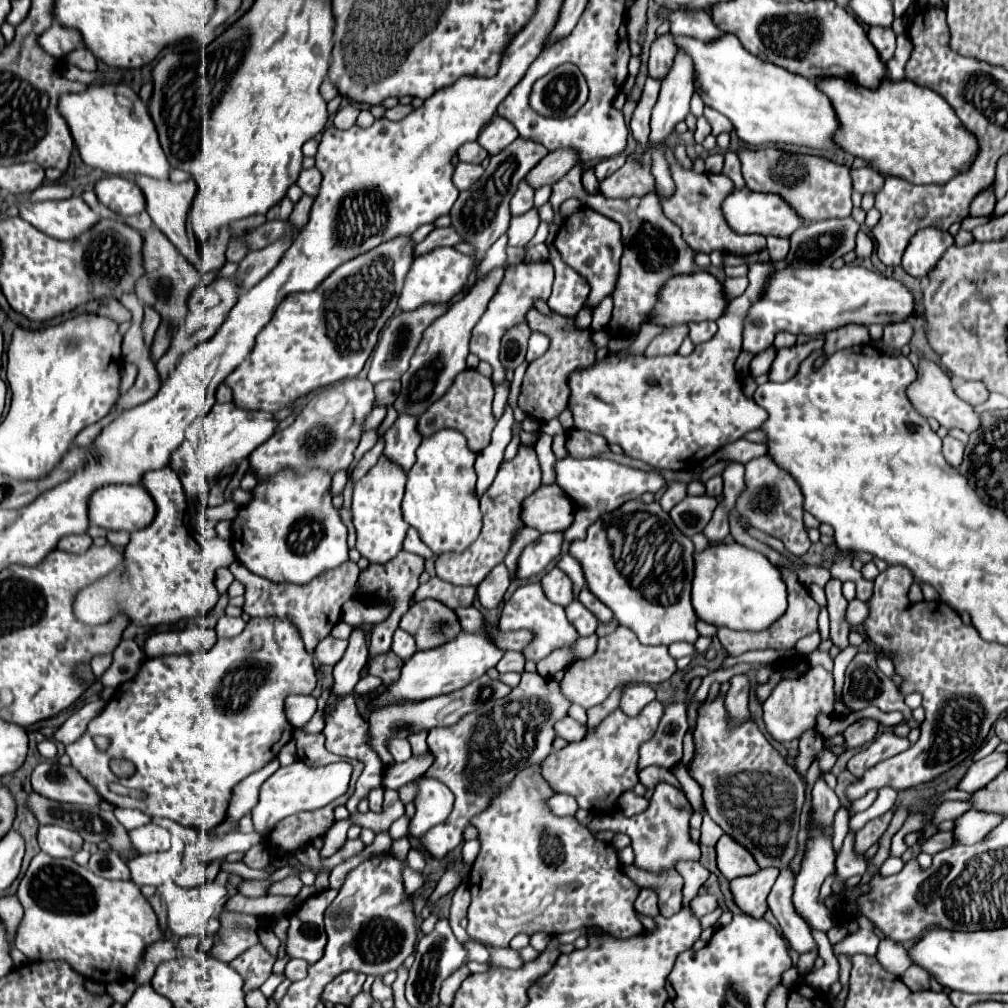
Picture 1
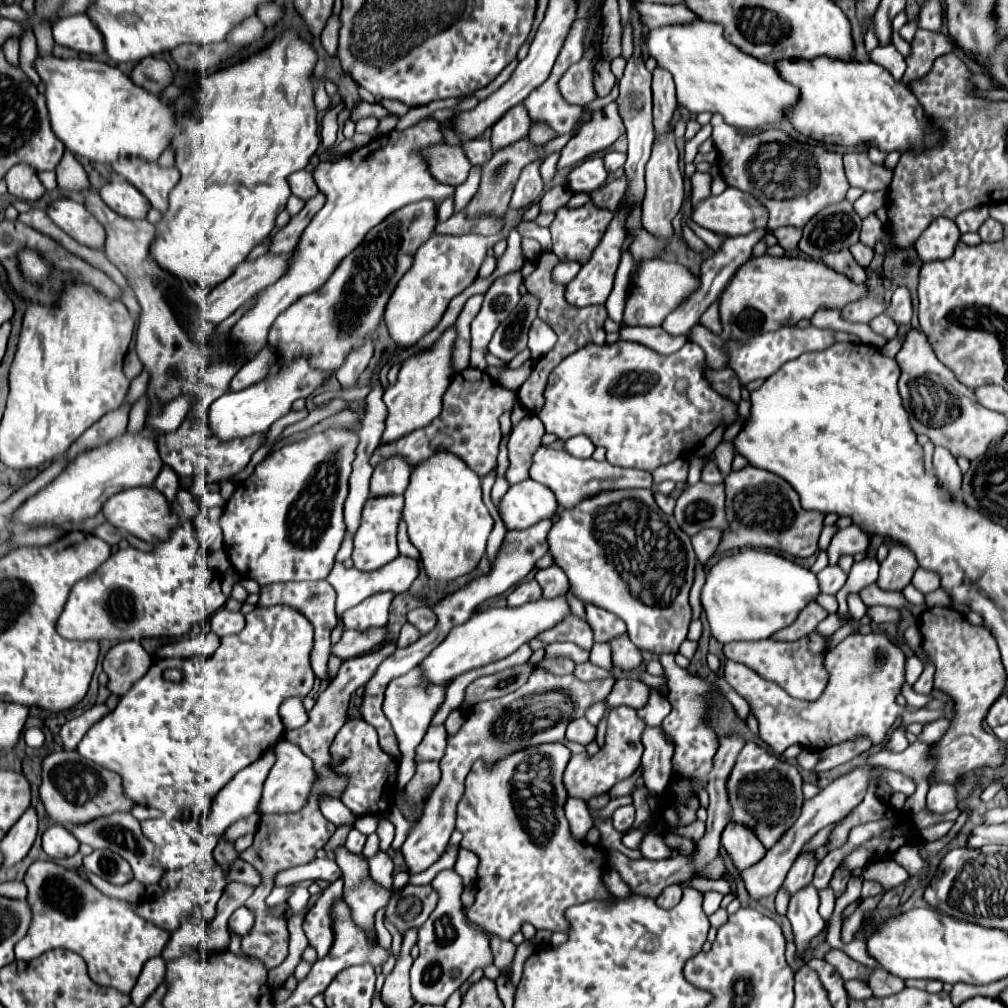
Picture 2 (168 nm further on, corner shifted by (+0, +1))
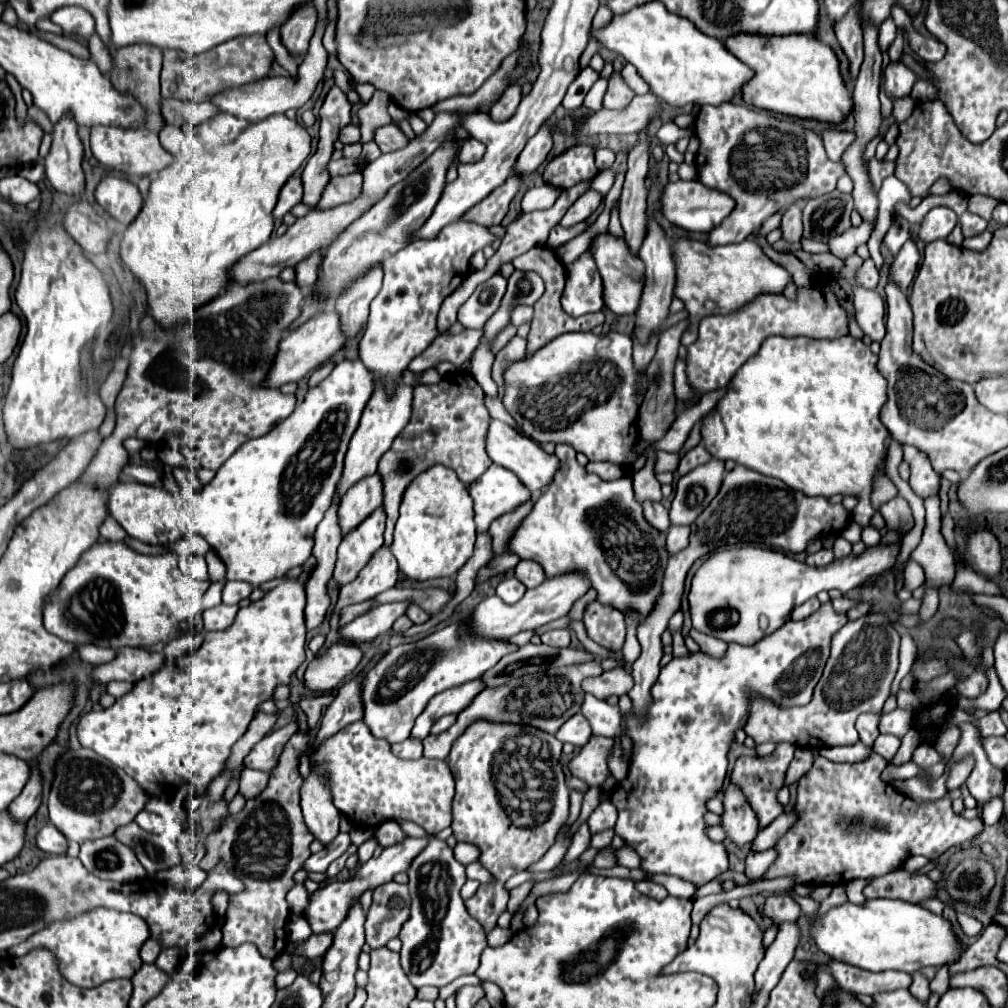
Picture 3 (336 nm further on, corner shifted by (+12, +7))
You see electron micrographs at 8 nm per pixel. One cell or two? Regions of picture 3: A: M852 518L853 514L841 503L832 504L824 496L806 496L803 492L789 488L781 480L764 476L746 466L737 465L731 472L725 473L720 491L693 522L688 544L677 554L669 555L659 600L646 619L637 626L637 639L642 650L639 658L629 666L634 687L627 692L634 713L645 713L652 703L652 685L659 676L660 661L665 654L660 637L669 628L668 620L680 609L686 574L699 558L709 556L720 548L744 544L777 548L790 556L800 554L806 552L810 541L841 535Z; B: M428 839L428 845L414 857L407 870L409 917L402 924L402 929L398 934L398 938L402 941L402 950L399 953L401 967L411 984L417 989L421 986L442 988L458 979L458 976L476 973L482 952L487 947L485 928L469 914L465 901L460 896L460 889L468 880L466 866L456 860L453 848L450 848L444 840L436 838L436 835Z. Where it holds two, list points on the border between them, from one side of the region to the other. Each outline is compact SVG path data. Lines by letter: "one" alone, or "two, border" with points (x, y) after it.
A: one
B: one

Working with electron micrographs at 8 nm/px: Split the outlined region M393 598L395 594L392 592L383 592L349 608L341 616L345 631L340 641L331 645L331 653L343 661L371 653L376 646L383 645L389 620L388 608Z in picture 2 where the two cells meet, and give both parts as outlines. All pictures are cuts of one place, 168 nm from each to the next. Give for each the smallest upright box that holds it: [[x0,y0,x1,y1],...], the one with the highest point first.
[[342,592,395,631],[331,626,386,661]]

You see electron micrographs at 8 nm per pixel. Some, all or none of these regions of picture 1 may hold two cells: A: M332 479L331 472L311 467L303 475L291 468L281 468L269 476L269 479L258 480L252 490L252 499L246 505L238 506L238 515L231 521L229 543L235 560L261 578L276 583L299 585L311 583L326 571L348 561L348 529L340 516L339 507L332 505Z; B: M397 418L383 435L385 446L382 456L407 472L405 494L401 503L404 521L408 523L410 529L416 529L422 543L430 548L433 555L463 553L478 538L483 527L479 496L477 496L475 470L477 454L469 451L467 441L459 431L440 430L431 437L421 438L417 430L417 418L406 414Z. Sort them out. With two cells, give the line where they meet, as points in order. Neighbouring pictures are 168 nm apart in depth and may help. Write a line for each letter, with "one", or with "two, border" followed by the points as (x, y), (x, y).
A: one
B: two, border (423, 438), (415, 451), (413, 465), (407, 472)

